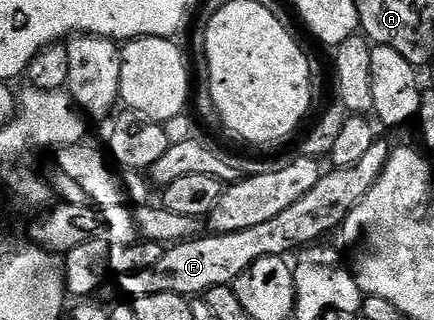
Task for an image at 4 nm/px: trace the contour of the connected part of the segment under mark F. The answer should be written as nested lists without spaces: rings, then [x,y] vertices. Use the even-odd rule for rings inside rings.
[[[382,139],[375,140],[373,147],[357,163],[352,163],[352,167],[331,168],[323,172],[322,181],[316,183],[316,187],[312,187],[312,191],[308,191],[304,199],[299,199],[282,214],[276,215],[276,219],[267,219],[257,227],[244,227],[244,231],[210,231],[207,232],[207,237],[199,235],[191,237],[188,241],[179,241],[167,247],[164,255],[160,255],[160,259],[153,267],[131,273],[119,272],[119,291],[126,299],[161,293],[171,293],[177,297],[190,299],[195,295],[206,294],[212,287],[233,286],[238,276],[248,271],[248,267],[252,267],[256,259],[286,257],[290,252],[293,254],[303,247],[321,242],[325,238],[322,236],[341,227],[352,207],[356,207],[356,203],[360,203],[360,199],[364,199],[364,195],[372,191],[376,179],[380,179],[380,171],[384,171],[391,152],[392,145]]]

